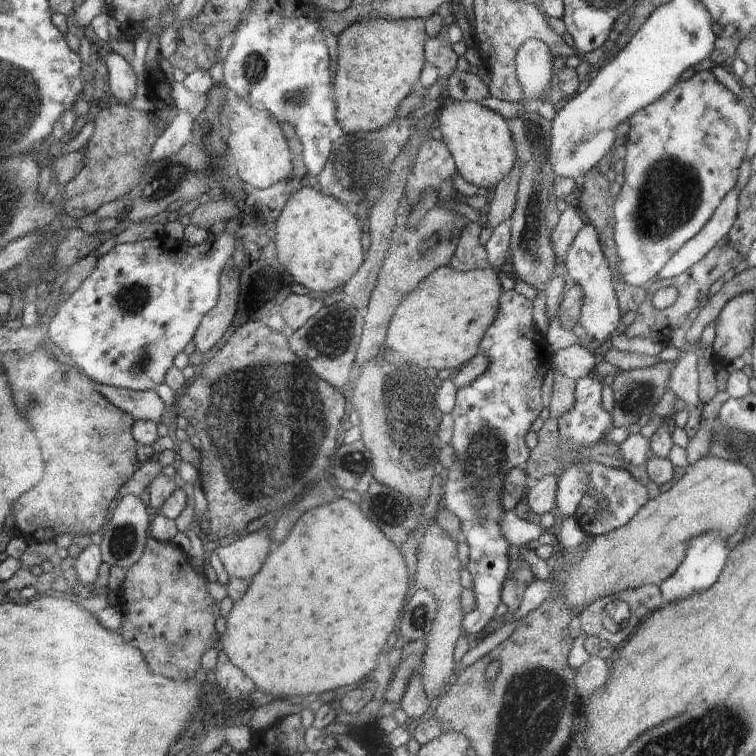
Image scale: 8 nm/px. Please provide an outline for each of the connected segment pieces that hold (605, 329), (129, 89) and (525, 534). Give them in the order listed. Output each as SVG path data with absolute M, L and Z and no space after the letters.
M586 221L585 226L578 232L577 238L573 240L572 246L560 261L560 266L568 278L572 278L575 284L585 292L585 306L582 311L582 326L586 330L588 340L596 342L605 341L612 336L623 314L617 302L613 276L598 238L596 228Z
M111 51L105 56L109 74L110 90L120 103L130 104L134 100L138 82L132 65L120 54Z
M507 511L504 519L501 520L502 536L509 541L509 546L518 546L518 548L528 545L529 542L538 540L546 531L540 526L540 523L520 518L518 514L512 511Z

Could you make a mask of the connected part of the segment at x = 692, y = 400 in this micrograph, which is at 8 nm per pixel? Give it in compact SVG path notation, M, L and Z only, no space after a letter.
M684 346L680 357L674 364L673 375L670 376L669 389L677 398L686 402L689 412L687 427L688 439L695 438L700 430L700 422L704 419L704 402L698 398L698 364L697 356L692 348Z

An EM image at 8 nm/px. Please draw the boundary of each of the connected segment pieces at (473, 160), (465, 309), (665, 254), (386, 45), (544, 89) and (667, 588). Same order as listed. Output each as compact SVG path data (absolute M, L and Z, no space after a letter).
M458 101L438 112L435 125L442 132L442 141L456 161L457 172L478 188L489 188L500 183L517 165L516 142L510 136L506 120L498 112L488 110L476 101Z
M449 264L437 268L412 292L402 299L390 323L385 347L407 363L436 370L457 371L480 352L481 341L496 322L500 282L489 266L487 269L458 272Z
M709 70L693 71L686 78L683 78L681 83L670 88L660 99L649 104L644 110L638 111L636 116L630 119L630 130L625 142L624 183L613 204L613 217L615 220L614 249L616 254L619 254L620 276L624 278L626 284L637 287L644 286L644 282L656 277L656 274L664 268L664 264L678 252L678 249L683 244L686 244L688 240L694 238L704 228L704 225L710 220L714 210L720 206L720 202L722 202L724 196L736 186L738 170L740 170L740 164L742 164L746 150L748 150L748 130L750 130L750 126L752 126L752 120L750 120L750 108L748 108L748 104L742 98L738 98L732 90L726 88L726 86L722 86L716 77L714 77L712 71Z
M365 17L356 20L338 35L337 118L344 133L368 133L380 130L396 117L398 106L412 92L424 68L424 22L422 19Z
M529 39L517 54L517 74L525 88L526 98L539 101L539 104L550 101L552 96L554 56L550 46L540 39Z
M704 532L693 539L689 543L685 560L678 567L676 574L669 576L659 586L663 602L676 602L676 600L682 600L682 598L690 598L690 596L696 596L696 594L704 592L706 588L710 588L716 582L716 578L722 570L722 566L726 562L726 556L728 556L728 548L726 548L726 542L720 538L720 532Z

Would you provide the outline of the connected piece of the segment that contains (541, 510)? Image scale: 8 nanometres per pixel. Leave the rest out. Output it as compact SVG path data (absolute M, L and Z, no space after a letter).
M559 471L530 483L526 494L530 514L542 515L546 512L556 512L558 482Z

